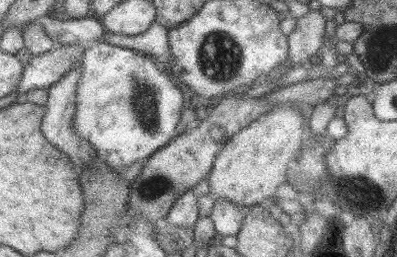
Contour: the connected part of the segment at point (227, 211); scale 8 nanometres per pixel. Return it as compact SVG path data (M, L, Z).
M217 198L212 208L211 220L214 222L217 234L223 237L236 236L243 226L243 219L249 212L248 206L237 206L229 200Z

